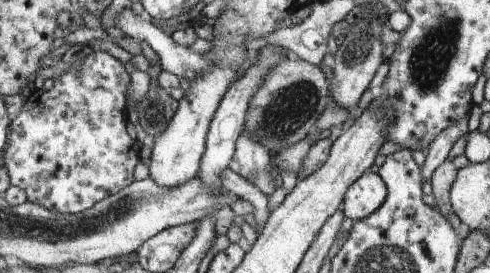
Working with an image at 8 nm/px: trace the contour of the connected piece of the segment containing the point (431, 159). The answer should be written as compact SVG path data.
M463 115L459 120L453 121L453 124L444 128L439 135L433 137L426 153L426 161L422 166L424 182L429 181L431 173L446 160L447 152L453 146L453 142L465 135L469 129L468 116Z

